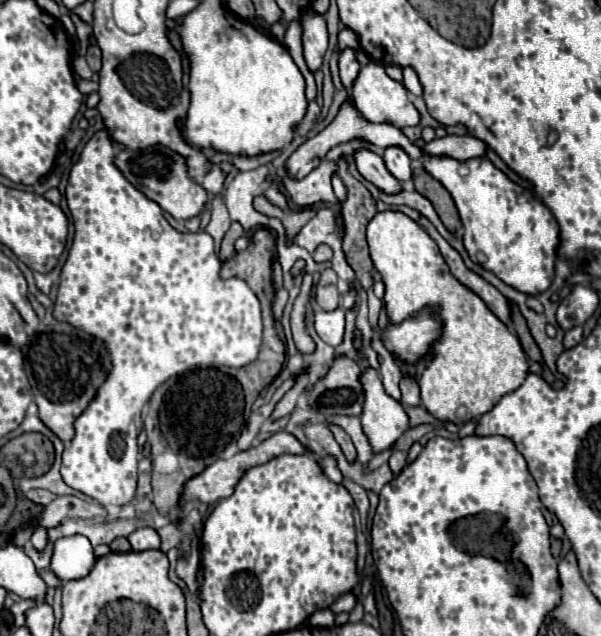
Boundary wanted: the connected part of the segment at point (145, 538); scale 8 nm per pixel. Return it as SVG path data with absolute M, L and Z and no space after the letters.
M140 526L136 528L130 536L128 542L132 544L132 550L142 552L142 550L150 550L150 548L158 548L160 546L160 536L154 528L150 526Z

